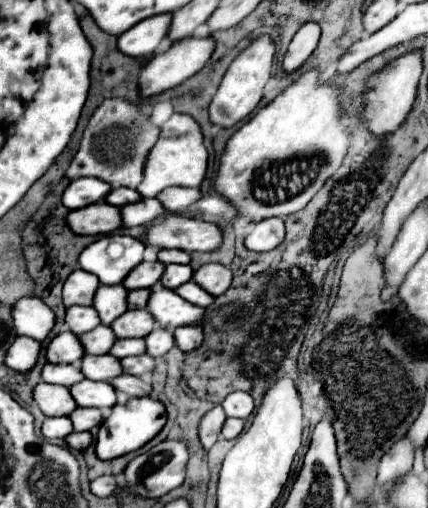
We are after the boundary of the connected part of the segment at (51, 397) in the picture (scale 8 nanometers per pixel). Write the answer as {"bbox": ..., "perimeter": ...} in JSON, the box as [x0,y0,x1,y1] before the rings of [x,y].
{"bbox":[35,382,77,416],"perimeter":[[[45,382],[35,388],[35,402],[45,416],[69,416],[77,408],[67,388]]]}

